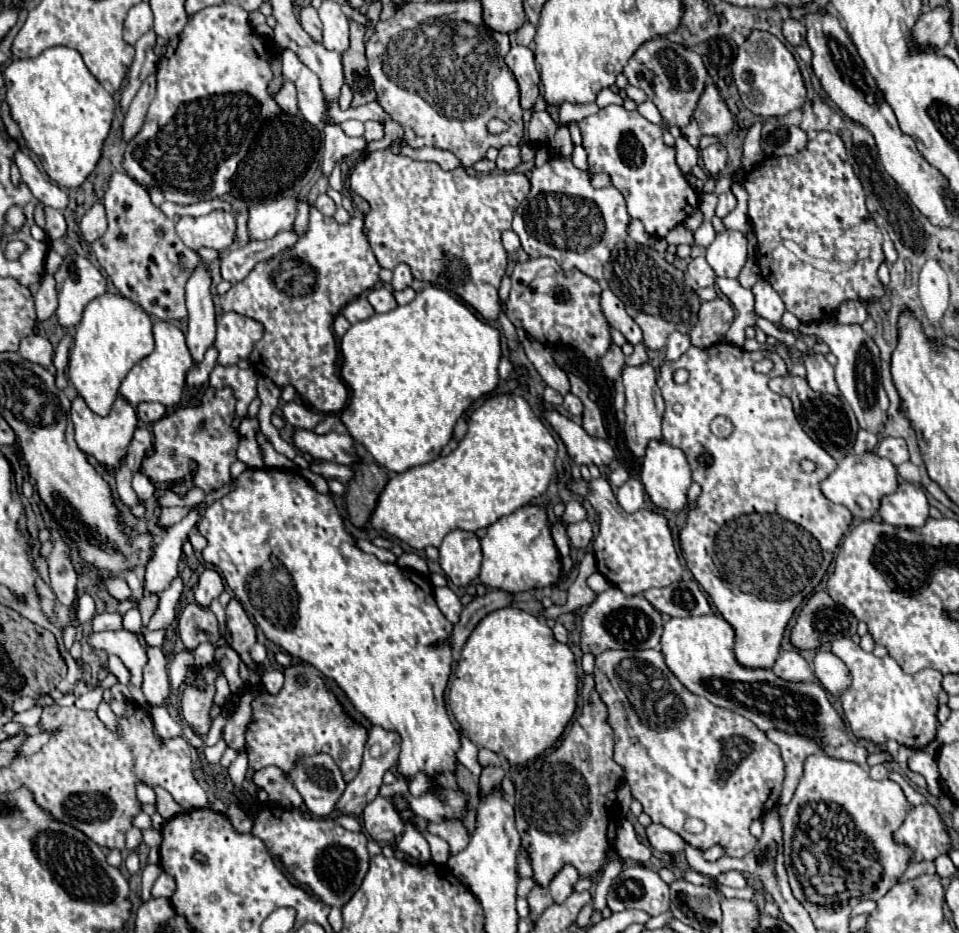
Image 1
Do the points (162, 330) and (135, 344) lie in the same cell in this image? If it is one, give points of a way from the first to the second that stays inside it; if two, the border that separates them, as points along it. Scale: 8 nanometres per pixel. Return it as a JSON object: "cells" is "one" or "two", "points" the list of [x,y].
{"cells":"two","points":[[119,394],[121,381],[127,376],[127,373],[139,361],[142,361],[155,350],[152,330],[154,321]]}

